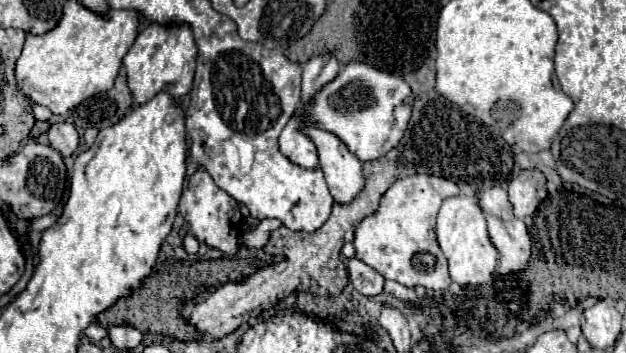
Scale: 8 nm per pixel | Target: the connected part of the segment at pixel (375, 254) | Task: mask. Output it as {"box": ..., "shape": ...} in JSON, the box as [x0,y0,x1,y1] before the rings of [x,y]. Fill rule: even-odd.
{"box":[354,174,460,292],"shape":[[[414,174],[394,182],[384,192],[376,214],[364,218],[360,226],[356,226],[354,246],[358,246],[358,260],[378,270],[384,278],[396,280],[404,286],[424,286],[434,292],[446,290],[452,280],[434,226],[442,202],[456,194],[460,194],[460,190],[454,182],[430,174]]]}

